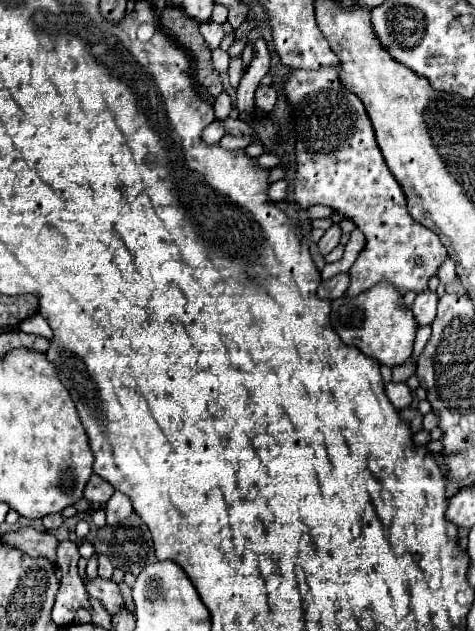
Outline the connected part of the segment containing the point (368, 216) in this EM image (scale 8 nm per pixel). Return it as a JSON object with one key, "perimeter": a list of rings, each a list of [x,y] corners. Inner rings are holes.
{"perimeter":[[[331,67],[331,69],[319,69],[319,71],[293,69],[293,71],[289,71],[289,73],[285,75],[285,79],[283,79],[283,83],[281,83],[281,93],[285,95],[285,99],[287,99],[289,107],[291,107],[291,113],[293,113],[291,123],[293,123],[293,129],[297,131],[297,135],[295,135],[295,159],[297,159],[297,163],[295,163],[293,201],[295,201],[295,205],[297,205],[299,209],[311,207],[311,205],[329,205],[335,213],[339,213],[339,215],[351,219],[351,221],[357,225],[357,229],[363,231],[367,243],[365,243],[365,249],[359,253],[357,261],[353,263],[353,267],[349,269],[351,285],[349,285],[349,289],[347,289],[347,293],[345,293],[347,297],[355,297],[355,295],[359,295],[359,293],[363,293],[363,291],[367,291],[367,289],[371,289],[371,287],[375,287],[375,285],[379,285],[379,283],[389,283],[389,285],[393,285],[393,287],[397,289],[397,293],[401,293],[401,295],[405,295],[407,291],[413,291],[413,293],[419,295],[419,293],[427,291],[429,279],[437,275],[437,269],[439,269],[441,263],[447,259],[447,249],[443,247],[443,243],[439,241],[439,237],[437,237],[431,229],[423,227],[421,223],[417,223],[417,221],[409,215],[409,211],[407,211],[407,201],[405,201],[405,195],[403,195],[403,189],[399,187],[399,183],[397,183],[395,177],[391,175],[391,171],[389,171],[389,167],[387,167],[387,163],[385,163],[385,159],[383,159],[383,153],[381,153],[381,149],[377,147],[375,131],[373,131],[373,125],[371,125],[371,119],[369,119],[369,115],[367,115],[367,111],[365,111],[363,101],[361,101],[355,93],[347,91],[347,87],[341,83],[341,79],[339,79],[337,73],[339,73],[339,71],[333,69],[333,67]]]}

